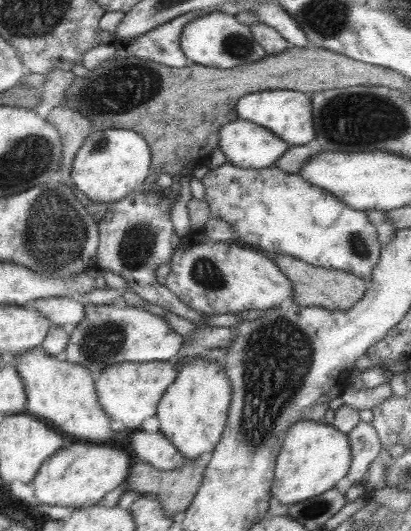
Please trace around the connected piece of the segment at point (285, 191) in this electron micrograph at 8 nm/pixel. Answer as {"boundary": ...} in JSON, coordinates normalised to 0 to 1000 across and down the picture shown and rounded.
{"boundary":[[[552,305],[511,318],[484,343],[496,350],[496,379],[509,386],[511,411],[552,418],[567,429],[567,448],[560,454],[567,460],[582,456],[586,463],[616,463],[640,475],[698,478],[762,501],[861,516],[891,531],[905,522],[929,460],[891,397],[844,388],[844,382],[830,380],[815,367],[747,343],[725,324],[708,326],[664,313],[599,318]]]}

